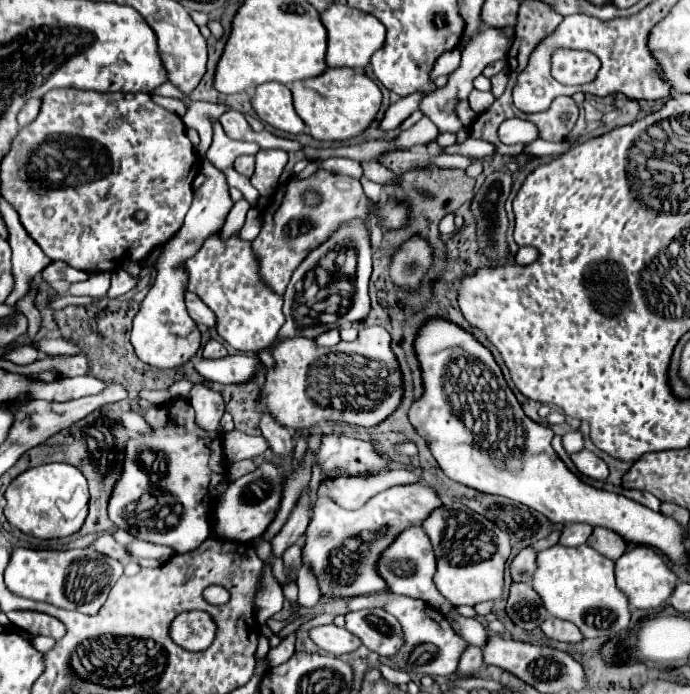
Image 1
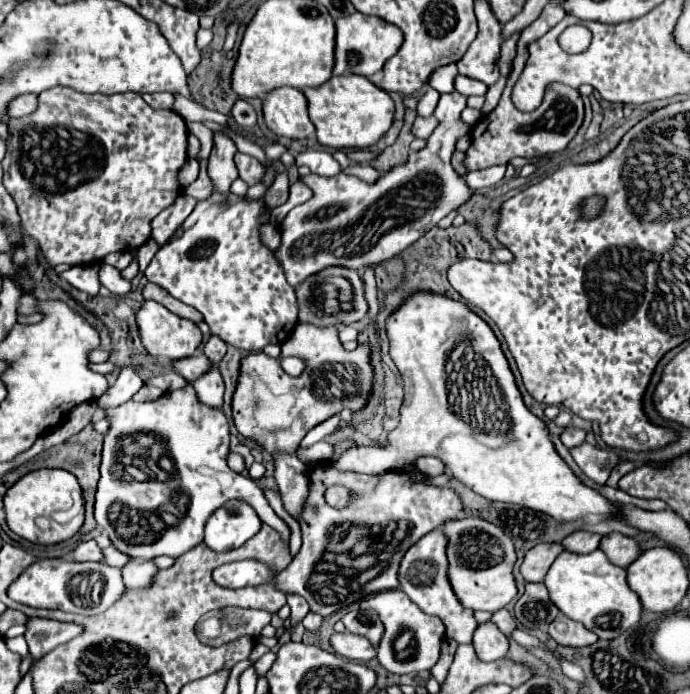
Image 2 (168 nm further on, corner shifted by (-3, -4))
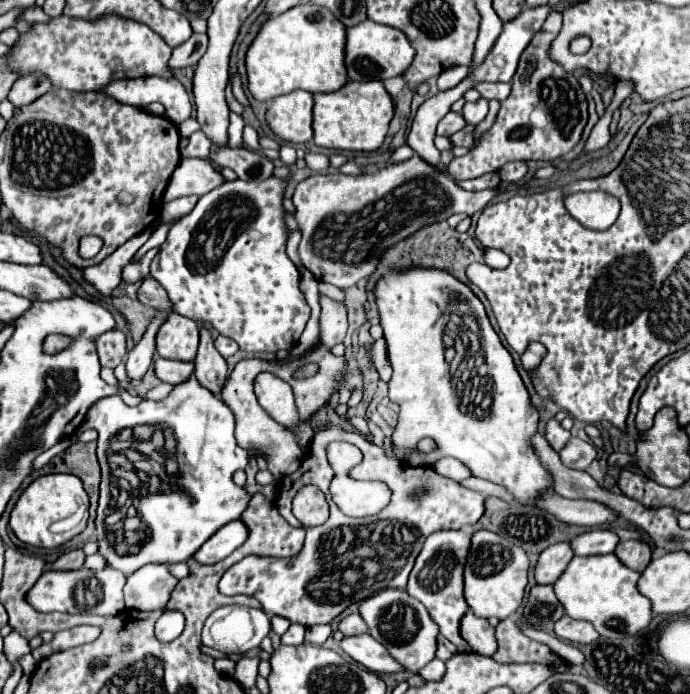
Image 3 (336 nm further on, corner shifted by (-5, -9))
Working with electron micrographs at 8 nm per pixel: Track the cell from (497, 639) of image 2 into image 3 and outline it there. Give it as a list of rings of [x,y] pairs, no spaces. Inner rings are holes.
[[[467,611],[467,615],[461,619],[461,637],[479,655],[491,657],[497,651],[495,629],[489,625],[487,619],[475,617],[473,611]]]

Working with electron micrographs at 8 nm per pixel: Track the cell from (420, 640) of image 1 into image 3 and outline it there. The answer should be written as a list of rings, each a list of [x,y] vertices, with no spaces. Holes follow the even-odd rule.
[[[385,589],[359,605],[359,613],[365,619],[369,633],[387,647],[387,651],[411,673],[417,673],[435,657],[439,627],[429,617],[425,605],[413,599],[405,589]]]

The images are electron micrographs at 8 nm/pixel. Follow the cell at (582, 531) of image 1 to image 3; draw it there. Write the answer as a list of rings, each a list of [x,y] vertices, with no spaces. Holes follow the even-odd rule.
[[[593,529],[571,541],[575,555],[607,555],[613,553],[619,543],[615,531],[609,529]]]

